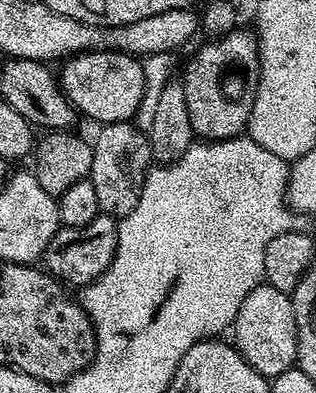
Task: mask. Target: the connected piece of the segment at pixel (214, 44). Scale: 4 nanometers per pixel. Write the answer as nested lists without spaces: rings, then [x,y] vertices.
[[[238,26],[226,36],[210,39],[189,60],[185,68],[183,83],[187,94],[187,110],[191,118],[194,133],[202,141],[231,140],[234,136],[242,135],[249,123],[249,115],[253,109],[253,99],[257,93],[257,75],[260,66],[257,64],[257,49],[255,36],[252,31],[244,32],[244,27]]]

